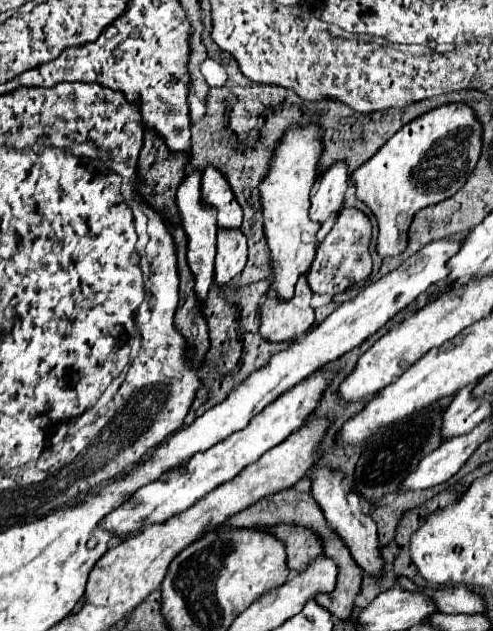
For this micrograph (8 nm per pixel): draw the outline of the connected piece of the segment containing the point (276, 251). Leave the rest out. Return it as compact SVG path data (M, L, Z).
M295 126L285 132L275 148L271 168L265 180L261 180L261 204L265 216L265 236L269 244L269 264L271 264L271 288L277 300L293 298L293 288L303 276L317 250L315 234L319 230L317 222L309 222L309 192L319 178L317 162L321 156L321 128L319 126Z

